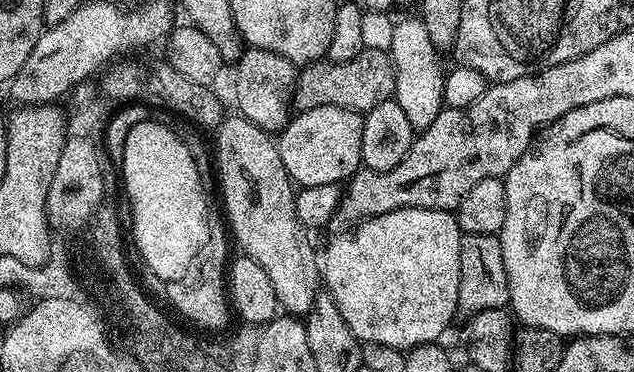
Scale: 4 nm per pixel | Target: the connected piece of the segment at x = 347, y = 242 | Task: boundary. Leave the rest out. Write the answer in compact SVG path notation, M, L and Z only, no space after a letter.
M395 209L386 215L370 217L361 221L349 233L340 233L325 249L322 249L322 285L332 296L338 311L342 311L342 319L346 319L346 327L354 331L361 343L386 343L386 347L398 347L405 351L415 345L431 345L441 340L440 336L448 329L448 324L458 317L458 283L460 282L460 224L447 209Z

